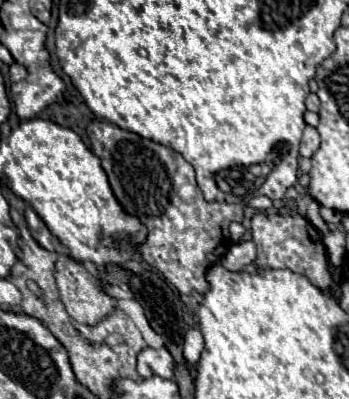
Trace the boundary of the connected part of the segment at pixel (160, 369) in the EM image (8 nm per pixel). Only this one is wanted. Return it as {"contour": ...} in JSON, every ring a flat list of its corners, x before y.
{"contour":[[165,346,159,350,145,348,143,352,139,352,137,372,141,378,151,378,151,376,173,378,173,368,175,368,175,362]]}

